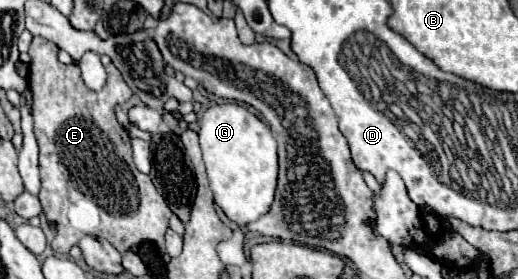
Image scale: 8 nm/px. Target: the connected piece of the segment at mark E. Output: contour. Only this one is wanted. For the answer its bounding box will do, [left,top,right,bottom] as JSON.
[28,36,172,254]

